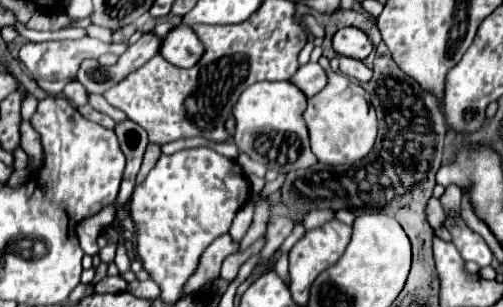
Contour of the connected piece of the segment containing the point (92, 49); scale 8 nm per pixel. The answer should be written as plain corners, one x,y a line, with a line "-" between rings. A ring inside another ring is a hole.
95,38
57,40
57,42
39,42
39,44
27,42
19,52
19,60
27,66
33,80
39,84
39,88
43,88
47,94
61,94
65,84
75,80
75,74
77,74
83,60
99,58
105,52
121,54
121,52
125,52
125,48
127,48
127,44
105,44
105,42
95,40

